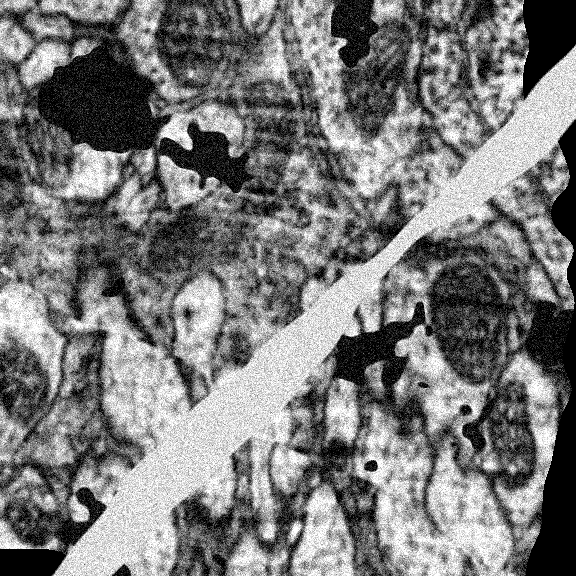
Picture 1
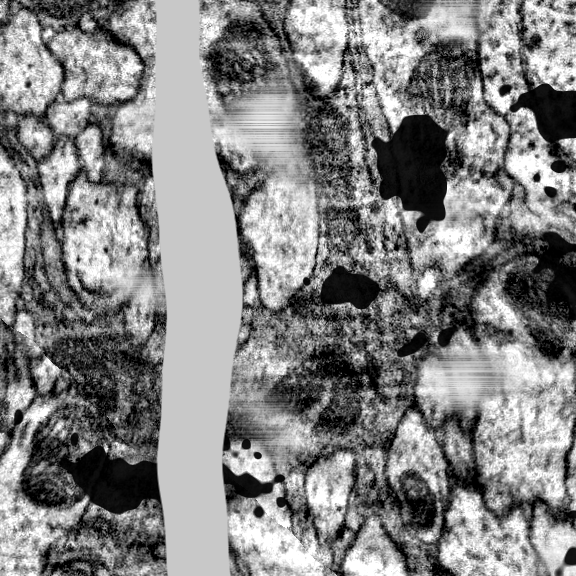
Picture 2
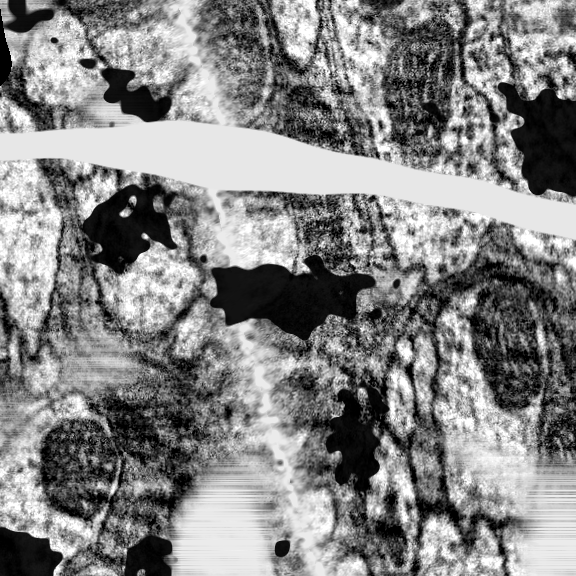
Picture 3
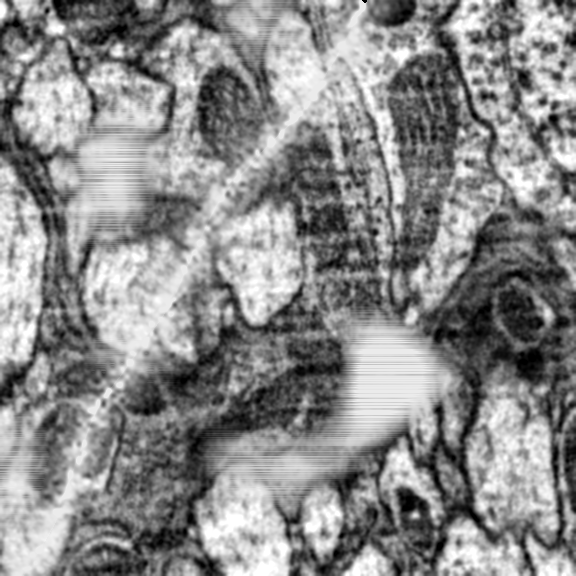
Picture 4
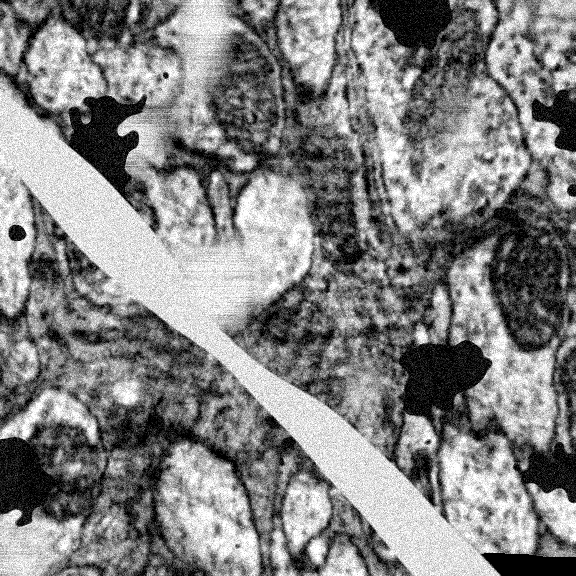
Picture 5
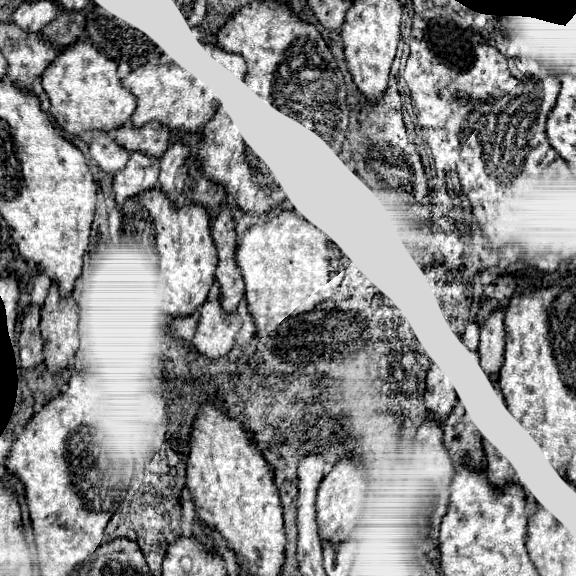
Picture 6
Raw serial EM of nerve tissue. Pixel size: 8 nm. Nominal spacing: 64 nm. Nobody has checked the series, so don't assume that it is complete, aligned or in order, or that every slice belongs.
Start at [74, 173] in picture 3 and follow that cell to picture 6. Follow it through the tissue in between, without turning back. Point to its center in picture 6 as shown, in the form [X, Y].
[107, 154]

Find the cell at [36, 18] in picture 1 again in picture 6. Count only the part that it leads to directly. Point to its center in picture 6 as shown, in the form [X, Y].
[153, 139]

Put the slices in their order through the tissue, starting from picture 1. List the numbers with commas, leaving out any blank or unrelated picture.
1, 6, 5, 3, 2, 4

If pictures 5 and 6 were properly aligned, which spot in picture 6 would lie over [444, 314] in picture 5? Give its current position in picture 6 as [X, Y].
[499, 366]

